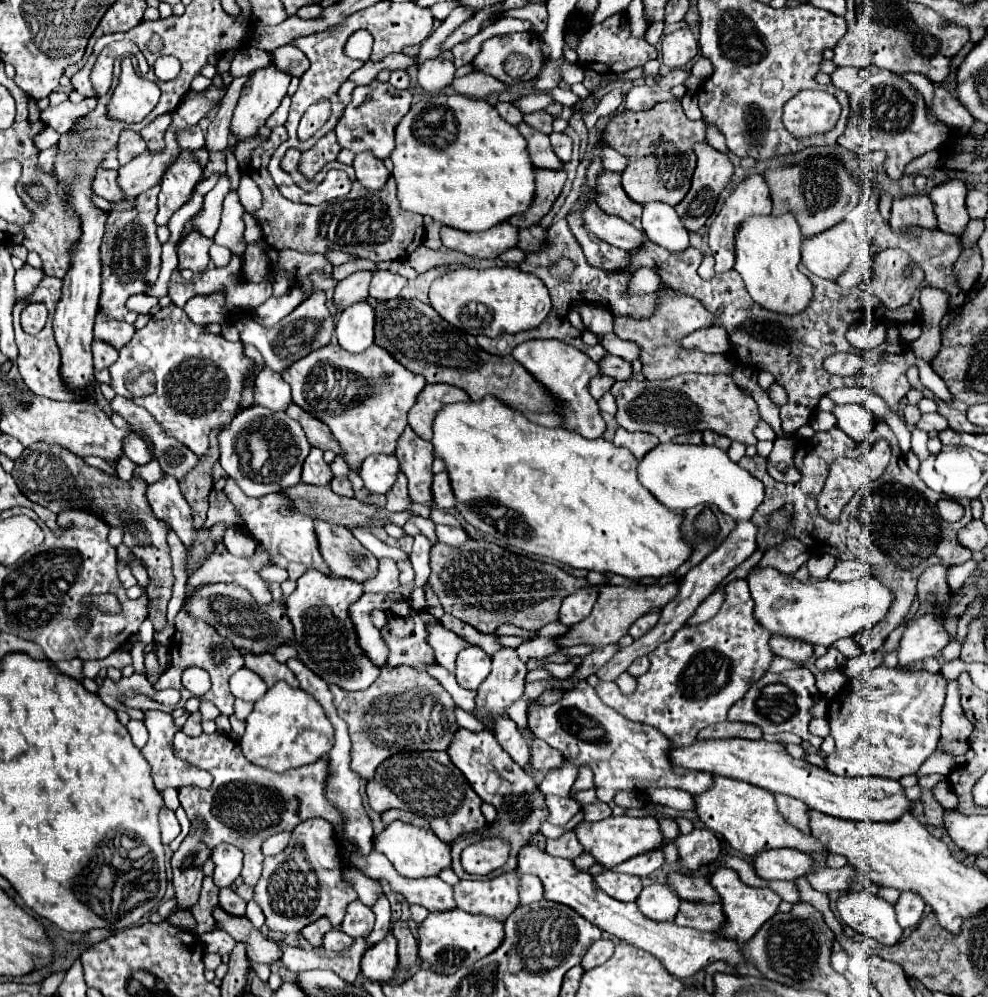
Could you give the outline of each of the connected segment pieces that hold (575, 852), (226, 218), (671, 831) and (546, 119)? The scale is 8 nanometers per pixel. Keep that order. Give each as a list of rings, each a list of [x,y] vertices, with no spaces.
[[[566,831],[562,837],[558,837],[554,841],[548,841],[546,851],[556,855],[556,857],[574,859],[574,857],[578,857],[582,853],[582,845],[578,843],[578,839],[576,839],[576,835],[572,831]]]
[[[230,191],[224,199],[224,205],[222,205],[222,223],[214,235],[214,243],[218,245],[224,245],[228,247],[232,253],[240,255],[244,253],[244,245],[242,245],[242,233],[244,233],[244,221],[242,221],[242,215],[246,213],[236,191]]]
[[[660,817],[658,823],[660,823],[660,829],[662,829],[662,835],[666,837],[666,843],[674,841],[680,835],[678,825],[676,825],[676,821],[672,817]]]
[[[534,111],[534,113],[526,115],[526,117],[524,117],[524,121],[526,121],[532,129],[536,129],[536,131],[542,131],[542,133],[546,133],[546,135],[550,135],[550,133],[552,133],[554,117],[552,117],[552,115],[548,115],[548,113],[544,113],[544,111]]]

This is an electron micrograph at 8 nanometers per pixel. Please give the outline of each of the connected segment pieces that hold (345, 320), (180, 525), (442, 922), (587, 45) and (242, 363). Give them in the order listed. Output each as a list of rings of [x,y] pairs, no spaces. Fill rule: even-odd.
[[[368,303],[350,305],[344,309],[336,323],[338,345],[350,353],[360,353],[374,343],[376,309]]]
[[[166,475],[162,481],[148,485],[146,497],[154,515],[164,523],[168,523],[168,527],[176,531],[176,535],[184,545],[190,545],[190,541],[198,537],[198,529],[194,529],[194,517],[190,513],[190,505],[186,505],[180,485],[174,477]]]
[[[450,909],[446,913],[428,913],[428,917],[418,923],[418,941],[420,941],[420,959],[430,963],[430,971],[438,975],[456,973],[460,967],[470,967],[482,957],[490,955],[504,939],[504,923],[470,915],[462,909]]]
[[[624,13],[612,15],[606,21],[596,23],[590,29],[586,29],[584,35],[578,41],[576,53],[578,53],[580,65],[584,69],[592,69],[592,71],[602,73],[602,75],[610,73],[610,71],[620,73],[620,71],[628,71],[628,69],[634,69],[634,67],[642,67],[646,61],[658,57],[658,51],[652,45],[648,45],[644,39],[636,39],[636,37],[630,35],[628,21],[626,21]]]
[[[176,305],[160,309],[152,315],[148,325],[136,331],[130,343],[118,353],[118,361],[110,367],[112,389],[144,407],[162,425],[166,435],[178,439],[200,457],[204,457],[210,449],[210,431],[228,425],[238,413],[242,381],[246,373],[254,369],[254,359],[244,355],[242,341],[232,343],[222,335],[204,333],[204,329],[194,325]],[[136,367],[150,369],[156,375],[154,393],[134,397],[126,389],[126,375]]]

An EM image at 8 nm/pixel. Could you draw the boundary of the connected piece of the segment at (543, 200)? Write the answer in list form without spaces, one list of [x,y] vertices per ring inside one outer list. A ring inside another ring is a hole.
[[[534,169],[534,179],[536,179],[534,201],[532,201],[532,205],[530,205],[530,209],[526,213],[510,217],[508,223],[514,225],[514,227],[530,227],[530,225],[538,223],[542,215],[548,213],[554,199],[560,195],[560,191],[564,187],[566,171],[564,169],[558,169],[558,171]]]

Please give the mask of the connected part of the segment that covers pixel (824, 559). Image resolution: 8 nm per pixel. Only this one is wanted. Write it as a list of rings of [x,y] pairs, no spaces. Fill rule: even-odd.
[[[812,555],[806,563],[806,567],[814,579],[826,579],[834,565],[836,565],[836,559],[832,555]]]

